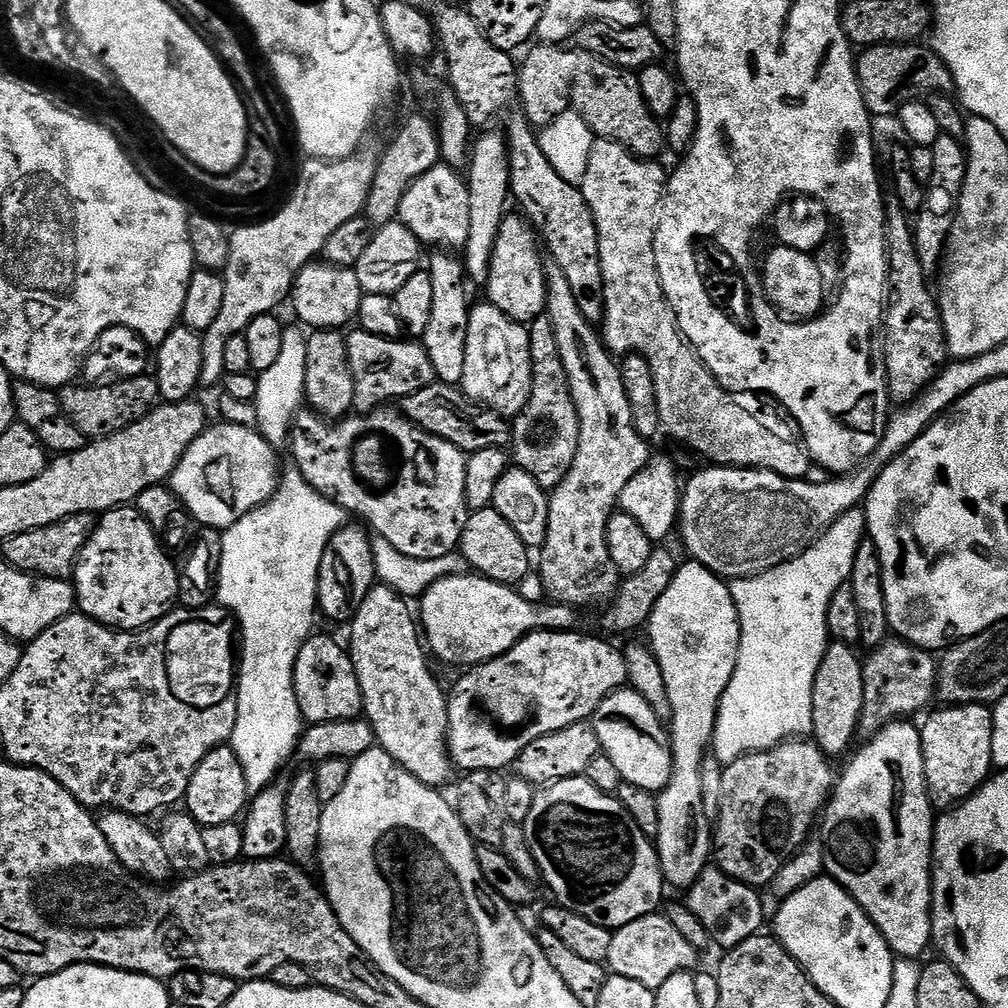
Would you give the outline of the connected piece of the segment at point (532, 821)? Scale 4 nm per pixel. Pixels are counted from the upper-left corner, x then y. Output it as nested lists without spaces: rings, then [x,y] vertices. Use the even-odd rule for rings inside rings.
[[[584,776],[560,780],[541,787],[536,793],[530,818],[523,825],[526,842],[540,868],[543,883],[556,895],[555,903],[594,922],[594,926],[617,929],[657,911],[664,896],[666,881],[660,870],[660,857],[655,843],[626,814],[622,802],[608,796]]]

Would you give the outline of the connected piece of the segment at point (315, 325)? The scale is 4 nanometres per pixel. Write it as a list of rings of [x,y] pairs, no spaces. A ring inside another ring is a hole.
[[[327,262],[308,264],[292,283],[290,305],[296,316],[312,330],[344,330],[348,323],[355,321],[365,298],[362,286],[358,286],[355,268],[339,268]]]

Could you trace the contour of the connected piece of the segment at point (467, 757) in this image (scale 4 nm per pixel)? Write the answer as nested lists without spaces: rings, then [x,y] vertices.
[[[579,631],[532,632],[523,636],[505,656],[469,667],[448,696],[448,757],[461,773],[478,770],[499,772],[515,765],[518,754],[538,738],[566,726],[583,724],[612,692],[628,684],[623,651],[596,636],[579,636]]]

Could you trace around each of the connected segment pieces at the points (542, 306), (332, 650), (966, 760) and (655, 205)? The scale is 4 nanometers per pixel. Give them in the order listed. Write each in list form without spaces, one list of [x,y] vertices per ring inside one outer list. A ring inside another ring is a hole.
[[[520,214],[504,217],[498,230],[498,242],[494,242],[494,254],[490,258],[490,270],[486,285],[487,303],[494,305],[506,318],[515,324],[529,325],[546,312],[546,260],[542,255],[542,244],[538,233]],[[516,215],[516,216],[515,216]],[[540,252],[541,256],[540,257]]]
[[[313,634],[308,641],[300,647],[300,653],[294,666],[294,678],[292,689],[296,691],[300,715],[309,725],[321,724],[322,722],[342,722],[343,720],[357,719],[364,711],[364,699],[362,690],[358,686],[358,674],[354,670],[349,649],[344,648],[332,636],[319,636]]]
[[[957,704],[940,709],[920,728],[928,798],[936,810],[951,810],[989,779],[992,763],[992,708],[987,704]]]
[[[597,139],[590,150],[590,166],[582,191],[596,219],[600,239],[600,261],[604,279],[604,318],[602,339],[609,352],[624,358],[636,353],[649,363],[657,394],[658,414],[663,431],[693,448],[700,456],[716,466],[729,468],[765,468],[788,480],[807,477],[810,457],[804,447],[804,438],[795,420],[779,411],[760,409],[756,404],[743,404],[727,388],[723,388],[714,373],[696,356],[692,345],[684,339],[676,321],[674,310],[668,304],[658,278],[656,265],[656,227],[662,224],[662,209],[666,195],[666,172],[648,158],[633,156],[627,148],[614,140]]]

